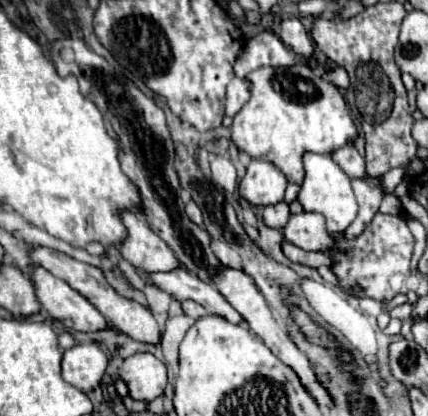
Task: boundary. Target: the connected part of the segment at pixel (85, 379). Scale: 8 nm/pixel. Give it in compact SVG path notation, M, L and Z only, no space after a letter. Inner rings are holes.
M81 343L63 353L63 379L77 387L83 393L93 391L99 387L105 369L107 369L107 355L101 351L97 343Z

